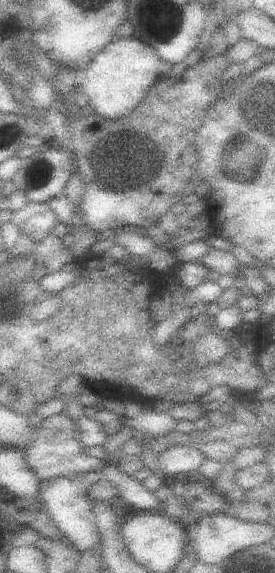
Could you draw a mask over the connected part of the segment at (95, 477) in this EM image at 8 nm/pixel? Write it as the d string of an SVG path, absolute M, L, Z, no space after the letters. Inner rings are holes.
M77 472L73 476L53 477L40 484L40 498L44 501L50 518L65 536L65 540L80 553L97 547L102 538L96 525L96 516L92 502L88 497L91 486L102 480L102 472Z

